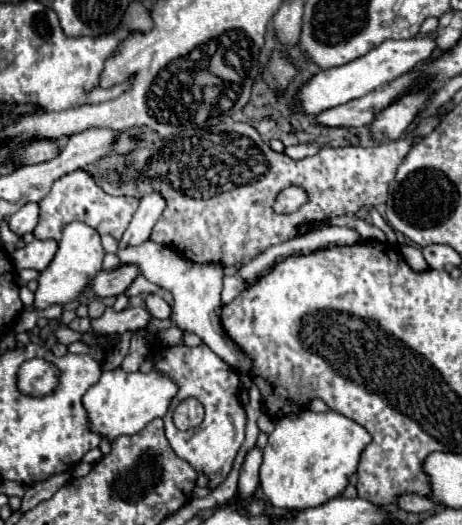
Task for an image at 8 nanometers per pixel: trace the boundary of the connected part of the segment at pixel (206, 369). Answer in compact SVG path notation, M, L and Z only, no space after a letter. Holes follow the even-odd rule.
M206 344L198 348L188 348L188 346L170 346L170 348L158 348L156 350L156 368L168 374L178 386L178 394L172 400L168 414L164 416L166 424L166 438L174 452L188 460L198 472L206 472L210 476L210 488L216 488L226 474L232 468L232 462L244 442L244 428L246 428L246 412L240 404L240 376L238 372L226 364L222 358L218 358ZM186 398L196 398L204 410L204 422L196 430L186 430L180 432L174 422L172 414L174 408L186 400Z

